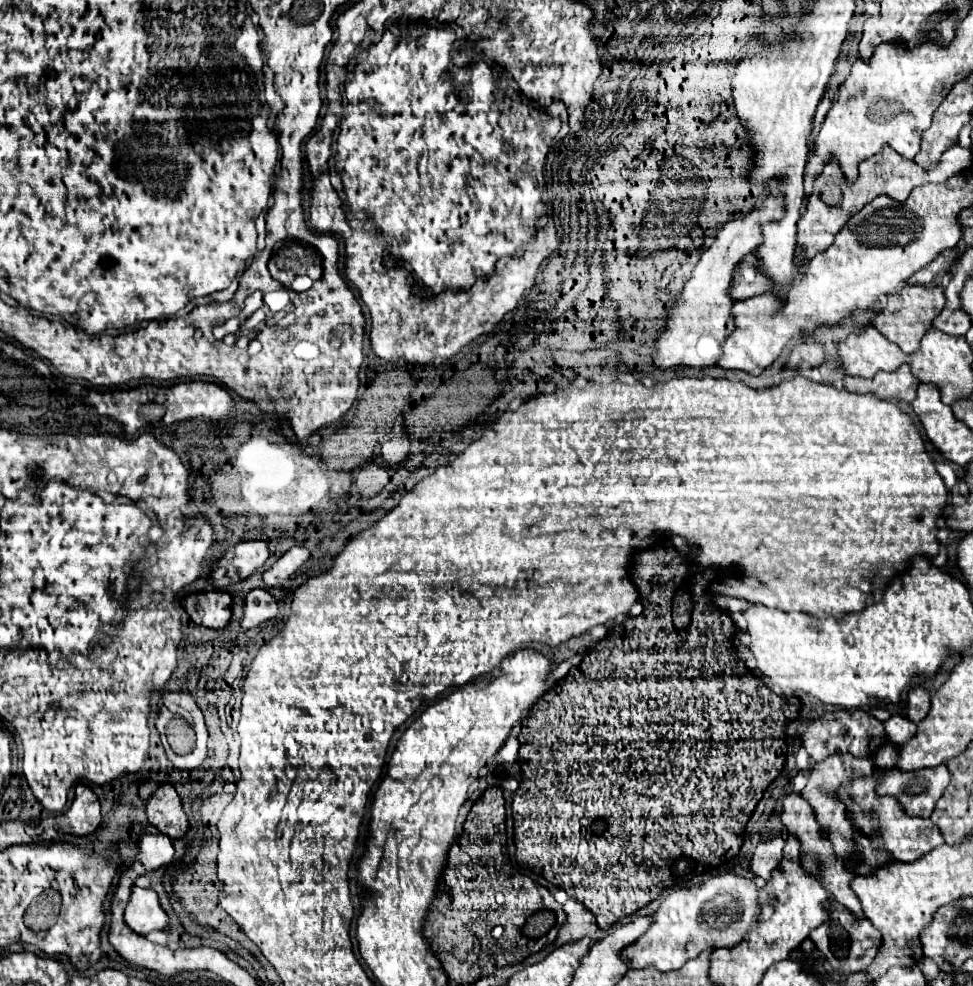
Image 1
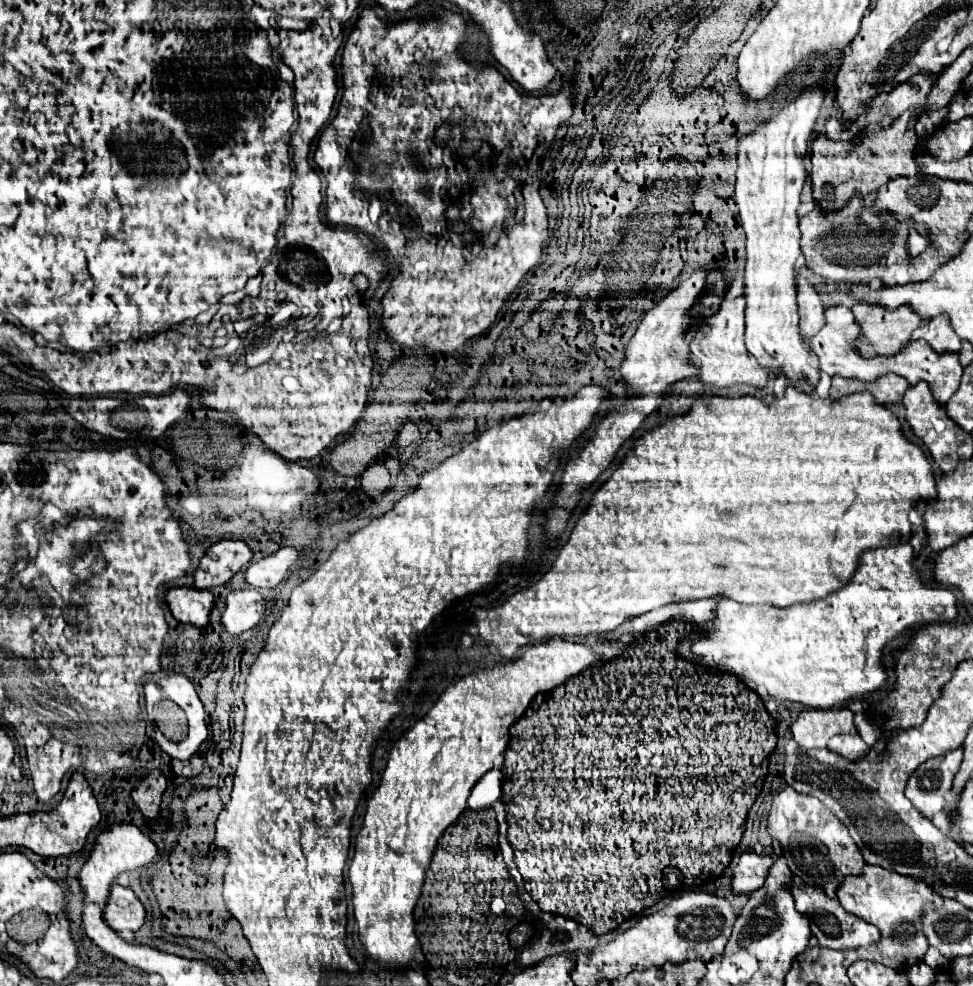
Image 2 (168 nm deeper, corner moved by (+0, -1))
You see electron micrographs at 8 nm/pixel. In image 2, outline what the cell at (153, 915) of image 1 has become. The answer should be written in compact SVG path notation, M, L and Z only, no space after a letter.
M111 885L109 899L103 909L103 919L113 931L139 931L145 921L147 913L135 893L121 885Z

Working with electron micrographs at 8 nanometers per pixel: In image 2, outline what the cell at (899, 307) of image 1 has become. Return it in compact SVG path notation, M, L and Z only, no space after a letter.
M855 303L853 315L857 325L861 327L861 335L855 339L855 349L863 357L897 355L897 351L901 351L901 347L905 347L905 343L909 341L909 335L921 323L925 323L925 319L921 319L915 311L909 311L909 307L897 307L893 311L885 311L883 307L873 307L869 303Z

